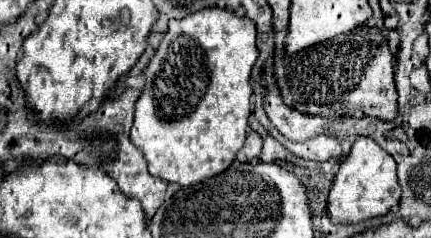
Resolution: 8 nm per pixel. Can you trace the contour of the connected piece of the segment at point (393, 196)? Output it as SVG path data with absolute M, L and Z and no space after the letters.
M357 136L351 152L341 162L339 172L335 174L333 188L327 198L327 212L333 222L361 222L367 218L383 216L393 206L399 204L401 188L397 184L393 156L385 152L373 138Z

